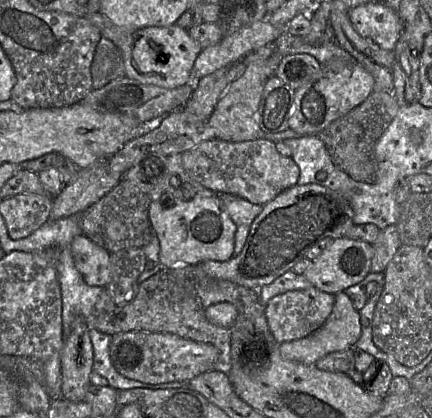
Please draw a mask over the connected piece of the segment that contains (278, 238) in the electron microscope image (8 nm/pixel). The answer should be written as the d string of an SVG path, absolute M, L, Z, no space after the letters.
M314 183L296 184L263 206L251 225L242 251L237 256L223 262L206 260L199 265L214 279L259 290L291 270L320 240L345 237L354 226L353 216L349 200L341 193Z

